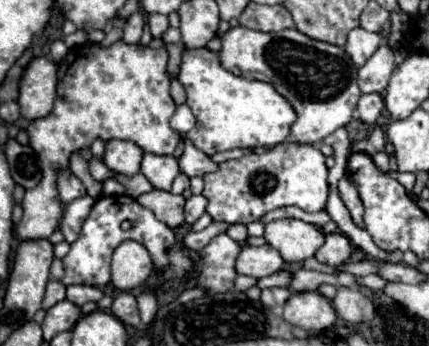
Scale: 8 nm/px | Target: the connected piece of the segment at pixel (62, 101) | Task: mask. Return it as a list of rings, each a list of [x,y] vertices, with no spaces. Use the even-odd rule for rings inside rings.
[[[116,41],[114,45],[102,49],[102,47],[90,47],[90,45],[80,45],[70,49],[70,53],[64,57],[64,61],[58,65],[58,95],[54,101],[54,109],[50,115],[44,119],[34,119],[30,127],[26,129],[28,133],[28,145],[40,155],[42,161],[42,181],[34,187],[28,189],[24,199],[26,199],[26,215],[22,215],[20,221],[20,231],[16,225],[16,233],[20,233],[20,241],[24,239],[48,239],[54,229],[60,223],[62,217],[62,205],[58,201],[58,191],[56,191],[56,171],[60,167],[68,167],[70,155],[80,149],[90,149],[94,139],[120,139],[120,141],[132,141],[138,145],[144,153],[154,153],[154,155],[172,155],[180,135],[170,127],[170,117],[176,111],[176,105],[170,97],[170,75],[166,71],[168,63],[168,53],[164,47],[160,49],[150,49],[144,47],[140,49],[138,45],[128,45],[124,41]]]

